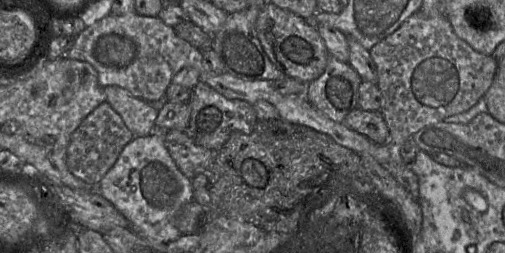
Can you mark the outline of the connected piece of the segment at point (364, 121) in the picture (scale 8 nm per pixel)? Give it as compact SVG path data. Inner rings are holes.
M357 107L348 113L344 123L378 145L385 144L389 139L389 130L380 111L366 111Z

